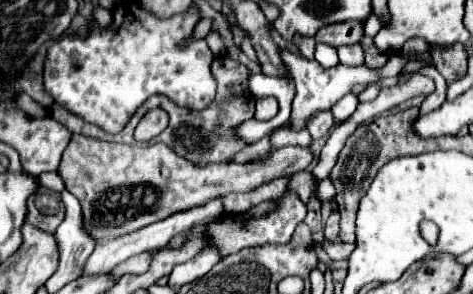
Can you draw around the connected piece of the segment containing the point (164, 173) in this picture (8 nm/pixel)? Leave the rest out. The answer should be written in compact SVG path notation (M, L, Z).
M73 134L57 172L63 178L65 188L81 202L85 232L97 242L105 242L107 238L119 238L159 222L179 210L201 206L211 198L229 192L249 192L277 176L301 172L311 162L313 152L309 146L279 148L267 162L259 164L197 164L179 156L163 142L135 146Z

